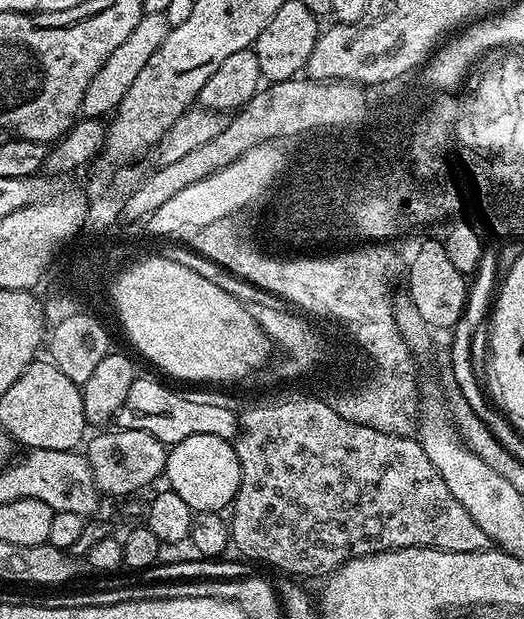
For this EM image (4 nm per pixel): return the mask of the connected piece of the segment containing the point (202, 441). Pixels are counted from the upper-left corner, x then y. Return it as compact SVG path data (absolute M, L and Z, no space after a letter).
M193 434L170 445L165 480L171 483L168 484L170 491L179 495L191 507L192 513L222 513L234 501L241 486L241 466L234 443L213 434Z

